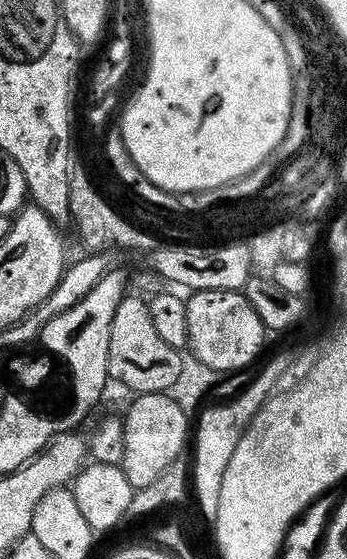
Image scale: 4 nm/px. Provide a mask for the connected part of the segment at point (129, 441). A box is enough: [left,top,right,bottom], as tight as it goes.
[121,391,189,489]

